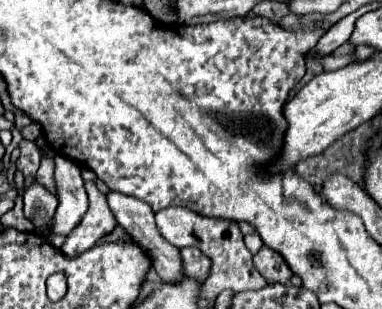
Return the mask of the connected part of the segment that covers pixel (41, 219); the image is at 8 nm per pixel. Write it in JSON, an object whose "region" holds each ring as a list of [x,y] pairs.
{"region":[[[32,184],[26,192],[23,193],[23,211],[24,216],[36,226],[46,226],[52,214],[56,212],[56,196],[50,194],[44,186]]]}

